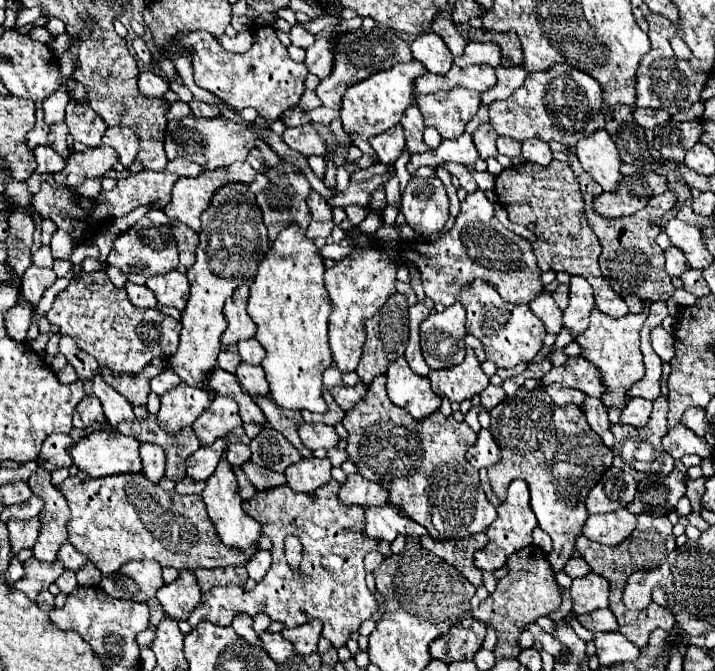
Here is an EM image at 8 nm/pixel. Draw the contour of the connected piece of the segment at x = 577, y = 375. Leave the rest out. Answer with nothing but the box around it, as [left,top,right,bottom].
[542,357,602,397]

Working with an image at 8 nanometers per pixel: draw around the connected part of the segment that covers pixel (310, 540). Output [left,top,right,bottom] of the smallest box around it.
[188,481,378,647]

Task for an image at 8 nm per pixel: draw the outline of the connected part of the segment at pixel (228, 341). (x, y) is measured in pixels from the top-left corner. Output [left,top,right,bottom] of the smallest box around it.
[222,285,256,347]

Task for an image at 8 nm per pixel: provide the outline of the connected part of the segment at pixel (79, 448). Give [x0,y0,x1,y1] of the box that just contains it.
[68,431,142,477]

